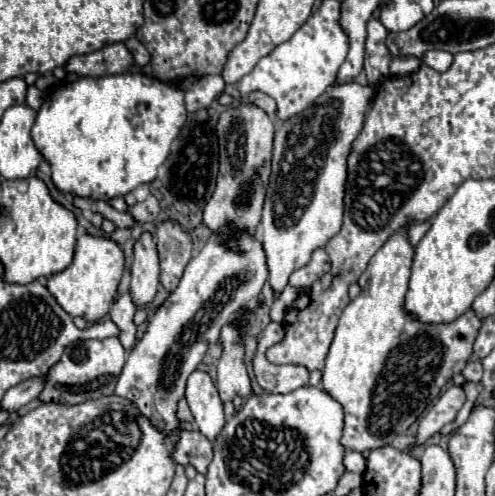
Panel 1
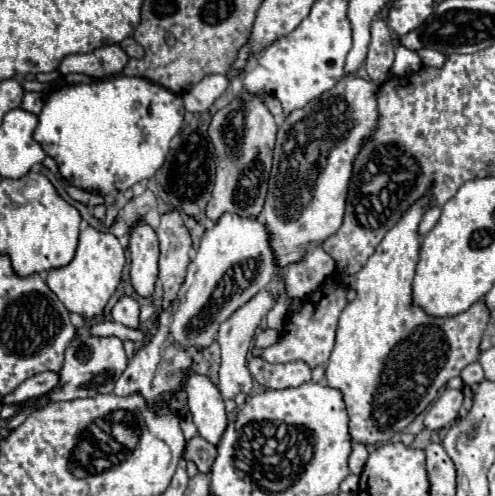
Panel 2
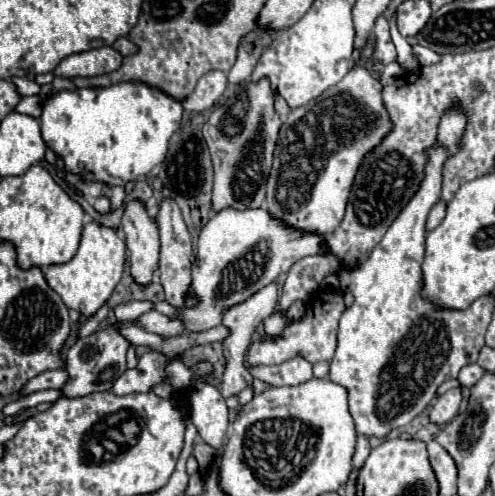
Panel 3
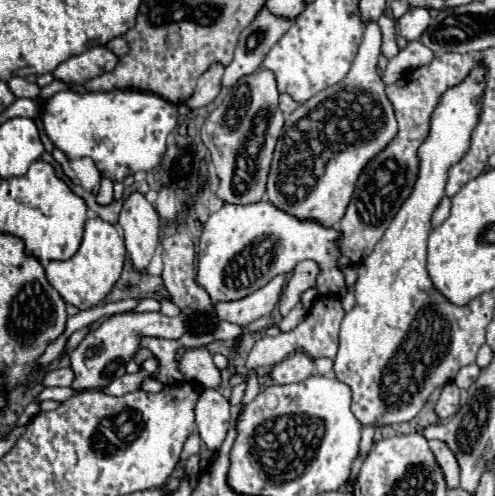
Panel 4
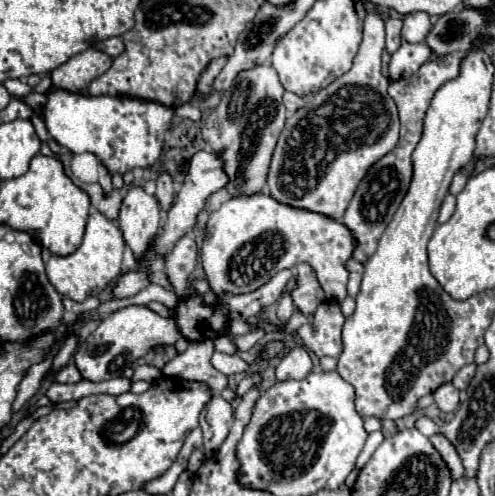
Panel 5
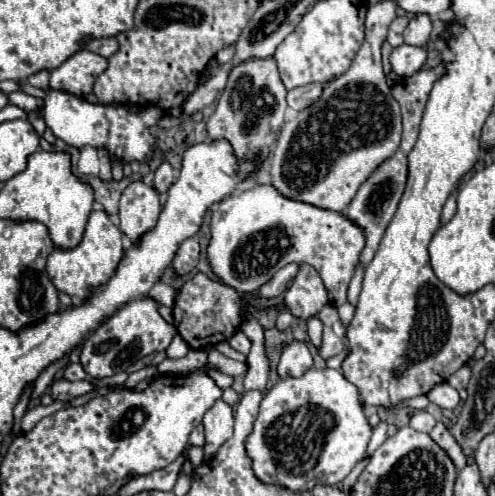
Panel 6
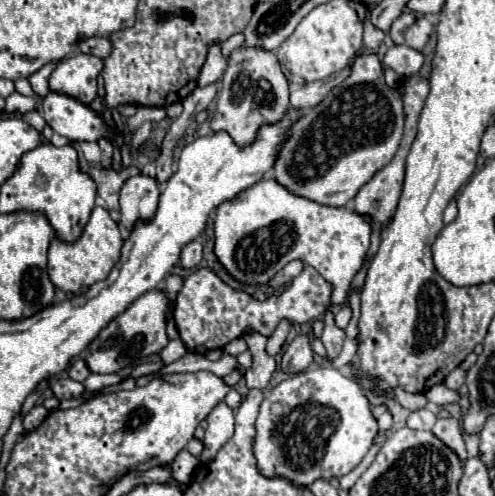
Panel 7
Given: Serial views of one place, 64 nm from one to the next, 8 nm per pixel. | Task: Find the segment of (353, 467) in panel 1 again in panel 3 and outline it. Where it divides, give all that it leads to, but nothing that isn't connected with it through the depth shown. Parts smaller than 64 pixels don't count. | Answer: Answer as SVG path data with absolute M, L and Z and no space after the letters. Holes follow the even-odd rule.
M360 434L358 436L358 446L356 446L356 454L354 454L354 468L360 468L362 464L364 464L364 460L368 458L368 454L370 454L370 438L368 436L364 436L364 434Z

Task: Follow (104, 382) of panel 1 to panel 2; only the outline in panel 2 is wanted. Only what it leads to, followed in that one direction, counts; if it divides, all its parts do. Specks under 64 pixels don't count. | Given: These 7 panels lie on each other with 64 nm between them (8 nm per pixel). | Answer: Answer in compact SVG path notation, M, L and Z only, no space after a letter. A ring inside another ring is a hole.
M80 336L70 342L66 348L64 366L60 370L60 384L48 392L50 400L76 400L76 398L90 398L96 394L110 394L116 380L126 368L126 354L124 344L116 336Z

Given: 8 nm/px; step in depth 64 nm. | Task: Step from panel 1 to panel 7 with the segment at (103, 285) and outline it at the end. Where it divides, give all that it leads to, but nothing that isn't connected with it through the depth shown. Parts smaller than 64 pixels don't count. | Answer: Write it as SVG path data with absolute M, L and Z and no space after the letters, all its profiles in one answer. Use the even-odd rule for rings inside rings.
M96 206L92 210L92 216L80 234L76 242L62 242L54 238L50 242L48 250L48 274L50 280L56 288L68 292L68 294L80 294L82 288L92 286L98 280L104 280L108 272L114 268L116 260L120 258L120 248L122 248L122 236L118 230L118 224L110 218L106 208Z

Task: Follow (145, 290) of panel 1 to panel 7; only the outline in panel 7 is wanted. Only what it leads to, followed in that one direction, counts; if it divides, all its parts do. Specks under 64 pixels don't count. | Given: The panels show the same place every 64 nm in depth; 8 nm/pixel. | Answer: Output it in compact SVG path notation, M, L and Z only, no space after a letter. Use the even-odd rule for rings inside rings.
M132 176L124 182L120 192L120 212L122 224L132 230L136 220L150 220L158 208L160 186L152 176Z

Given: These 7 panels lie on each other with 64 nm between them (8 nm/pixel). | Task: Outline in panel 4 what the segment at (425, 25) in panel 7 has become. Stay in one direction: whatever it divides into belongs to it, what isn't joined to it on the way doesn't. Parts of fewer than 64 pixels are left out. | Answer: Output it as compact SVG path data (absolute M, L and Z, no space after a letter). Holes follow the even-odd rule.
M412 8L398 20L398 32L406 40L420 40L430 22L430 14L426 8Z

